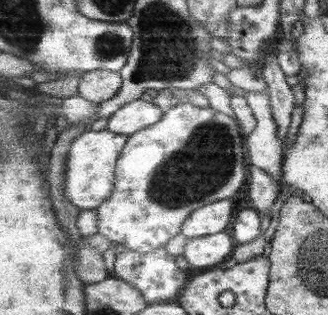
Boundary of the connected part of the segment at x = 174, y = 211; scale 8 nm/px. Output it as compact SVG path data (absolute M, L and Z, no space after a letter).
M191 103L179 104L164 113L157 124L129 137L117 164L113 196L96 210L98 233L110 242L122 244L126 250L135 250L141 254L159 250L182 232L189 215L199 208L235 196L243 182L245 148L238 120L210 106L201 108Z

